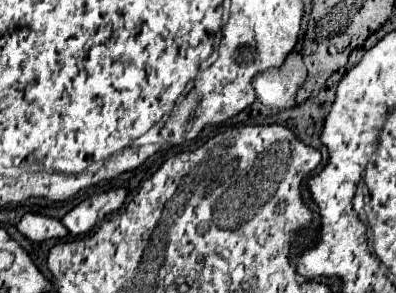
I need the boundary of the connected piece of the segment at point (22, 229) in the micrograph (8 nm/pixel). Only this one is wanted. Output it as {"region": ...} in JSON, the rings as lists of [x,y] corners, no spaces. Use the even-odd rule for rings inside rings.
{"region":[[[26,214],[18,222],[16,228],[24,238],[28,238],[32,242],[44,242],[44,240],[50,240],[50,238],[68,236],[68,230],[64,228],[64,224],[60,220],[40,216],[40,214]]]}

